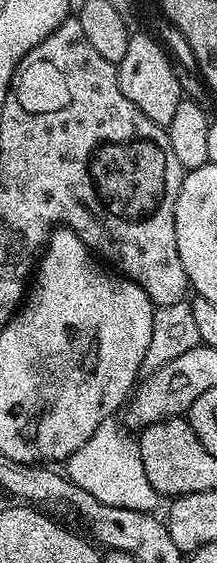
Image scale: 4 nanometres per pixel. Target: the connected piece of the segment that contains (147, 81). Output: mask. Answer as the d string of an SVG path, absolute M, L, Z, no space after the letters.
M145 31L134 32L130 36L127 52L123 54L123 59L117 65L117 82L123 95L127 95L127 99L131 99L131 103L135 103L135 107L139 107L139 111L143 111L147 119L151 119L151 123L162 127L169 126L175 110L183 100L170 54L156 37Z

